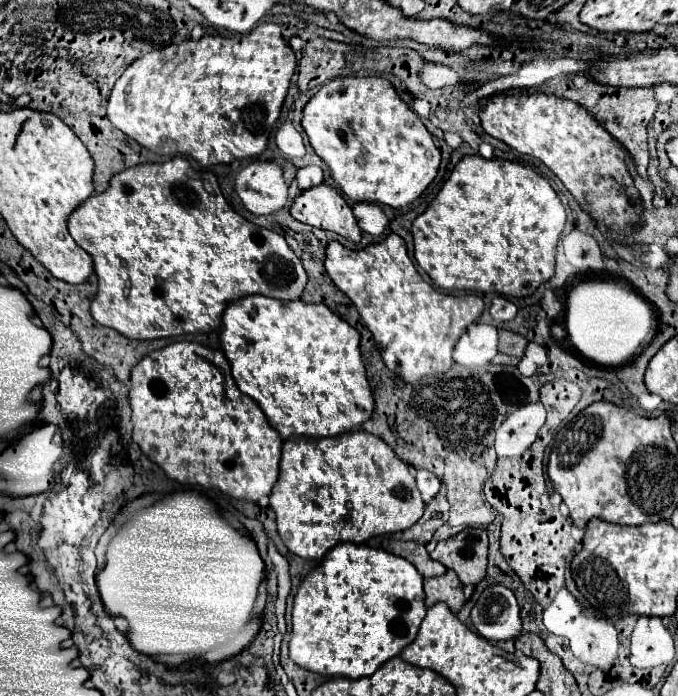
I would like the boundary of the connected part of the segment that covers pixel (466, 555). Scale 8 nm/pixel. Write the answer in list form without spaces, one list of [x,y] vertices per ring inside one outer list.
[[[467,527],[447,541],[439,541],[431,557],[453,569],[463,585],[477,585],[487,569],[487,531]]]

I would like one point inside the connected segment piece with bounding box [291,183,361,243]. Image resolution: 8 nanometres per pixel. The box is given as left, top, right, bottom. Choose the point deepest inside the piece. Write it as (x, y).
(321, 206)

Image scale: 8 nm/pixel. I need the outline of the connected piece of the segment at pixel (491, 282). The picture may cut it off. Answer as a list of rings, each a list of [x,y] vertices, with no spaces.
[[[467,155],[467,157],[463,157],[457,163],[457,167],[453,169],[451,177],[445,181],[445,185],[441,187],[437,197],[431,201],[427,211],[423,211],[413,221],[411,233],[413,233],[413,241],[415,241],[415,259],[417,259],[419,267],[433,279],[433,283],[440,289],[466,292],[483,291],[485,293],[493,291],[493,293],[507,295],[507,297],[527,297],[541,283],[545,283],[545,281],[549,281],[553,277],[553,273],[555,273],[555,247],[557,247],[557,239],[559,239],[559,235],[563,231],[563,225],[565,225],[565,207],[563,207],[563,203],[559,201],[559,197],[553,191],[553,187],[543,177],[539,177],[533,169],[523,167],[519,163],[513,163],[513,161],[505,161],[505,159],[489,159],[487,161],[481,155]]]

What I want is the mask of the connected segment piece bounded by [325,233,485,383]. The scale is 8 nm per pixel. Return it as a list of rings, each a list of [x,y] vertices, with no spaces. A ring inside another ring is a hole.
[[[391,233],[385,241],[373,243],[361,251],[351,251],[343,247],[339,241],[331,241],[327,245],[325,269],[327,269],[327,275],[333,279],[333,283],[355,303],[365,327],[373,333],[373,339],[381,349],[381,357],[385,365],[395,375],[403,377],[403,381],[407,383],[415,383],[427,375],[447,373],[447,369],[451,369],[453,365],[451,353],[455,349],[455,343],[459,341],[463,331],[467,331],[467,327],[479,319],[485,307],[483,299],[477,295],[455,297],[455,295],[441,293],[433,289],[429,283],[425,283],[417,273],[413,261],[407,257],[405,241],[395,233]]]

